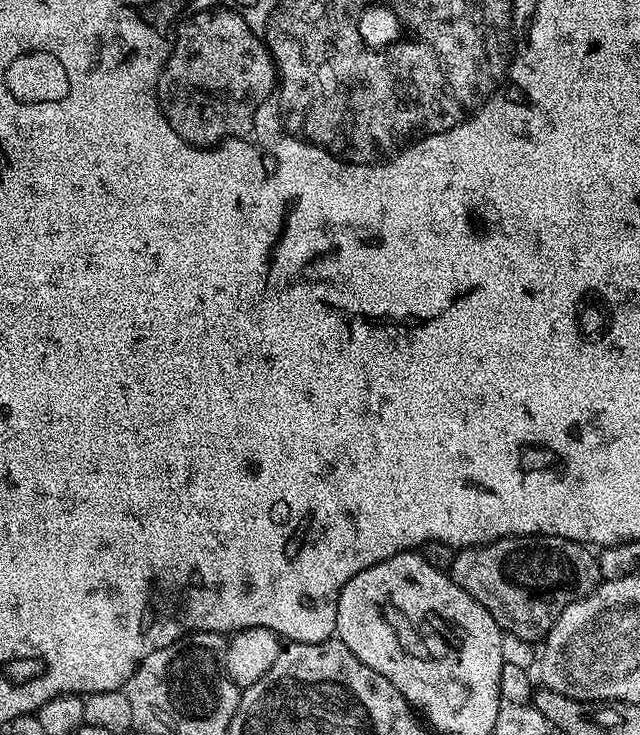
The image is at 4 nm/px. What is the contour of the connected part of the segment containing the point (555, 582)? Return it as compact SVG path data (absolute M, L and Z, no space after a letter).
M505 536L496 540L492 544L485 544L475 548L462 548L457 551L454 562L450 569L450 575L455 584L462 590L466 590L466 594L473 596L485 610L492 615L494 622L498 622L498 626L509 636L517 636L519 640L527 640L529 642L543 641L544 637L554 626L554 622L562 614L562 610L566 610L566 606L570 606L574 602L578 602L582 598L586 598L595 588L602 583L600 575L600 562L597 553L591 547L580 543L579 539L558 538L557 536Z

